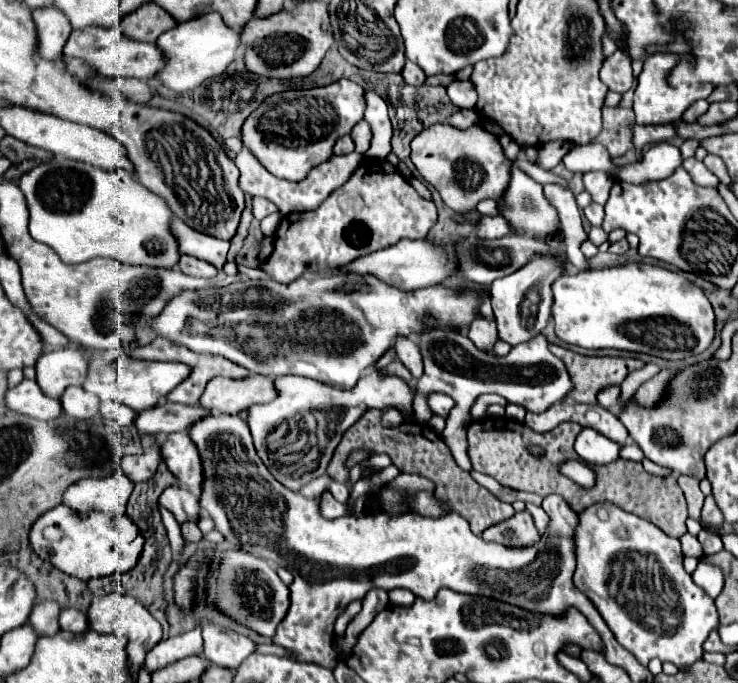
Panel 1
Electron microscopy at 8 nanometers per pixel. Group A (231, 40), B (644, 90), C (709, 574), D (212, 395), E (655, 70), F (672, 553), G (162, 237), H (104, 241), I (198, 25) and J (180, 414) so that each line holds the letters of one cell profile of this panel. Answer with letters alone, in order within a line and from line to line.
A I
B E
C
D
F
G H
J

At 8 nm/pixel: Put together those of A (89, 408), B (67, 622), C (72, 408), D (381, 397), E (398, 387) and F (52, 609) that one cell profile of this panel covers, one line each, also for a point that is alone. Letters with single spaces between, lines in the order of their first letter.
A C
B
D E
F

